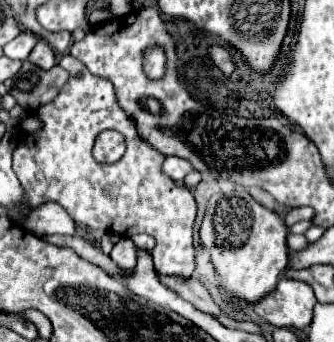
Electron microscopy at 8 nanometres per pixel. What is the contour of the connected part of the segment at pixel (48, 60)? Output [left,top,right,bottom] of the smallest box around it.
[27,39,55,69]

